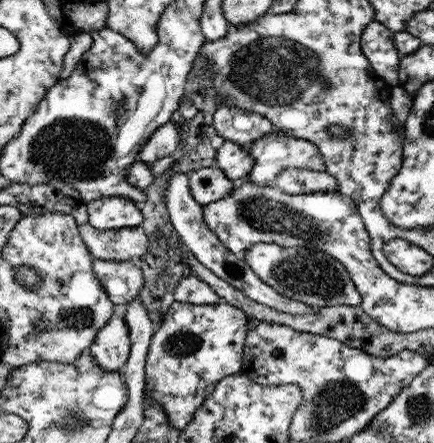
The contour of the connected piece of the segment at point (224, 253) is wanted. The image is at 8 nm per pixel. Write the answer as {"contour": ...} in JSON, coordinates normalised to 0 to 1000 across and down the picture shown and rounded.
{"contour":[[[408,388],[408,393],[389,404],[378,454],[399,515],[403,515],[403,521],[415,530],[419,549],[424,549],[465,596],[475,598],[486,612],[493,612],[495,619],[509,623],[516,632],[523,632],[523,639],[532,639],[537,648],[567,659],[578,675],[592,677],[592,682],[620,693],[638,695],[638,700],[650,704],[668,709],[717,709],[717,704],[730,704],[730,695],[724,691],[712,691],[703,684],[657,670],[638,659],[638,655],[624,650],[624,646],[618,646],[611,637],[604,637],[597,623],[569,598],[560,578],[539,573],[505,544],[505,537],[500,537],[500,533],[482,519],[477,506],[468,501],[468,470],[440,438],[435,393]]]}

